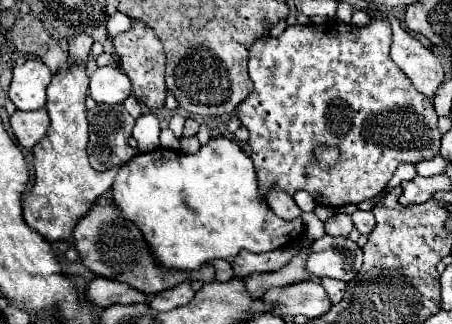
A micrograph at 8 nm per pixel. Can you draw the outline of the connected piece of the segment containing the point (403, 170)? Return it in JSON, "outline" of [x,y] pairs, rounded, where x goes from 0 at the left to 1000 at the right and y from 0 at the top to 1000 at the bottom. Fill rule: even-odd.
{"outline":[[[887,506],[887,519],[878,519],[878,531],[869,537],[869,549],[865,549],[865,562],[861,562],[861,580],[852,580],[852,593],[843,599],[843,611],[830,623],[830,630],[838,630],[847,611],[852,611],[852,599],[861,593],[861,586],[869,586],[869,580],[878,580],[892,556],[909,556],[914,543],[923,543],[923,531],[918,531],[918,512],[909,506]]]}

